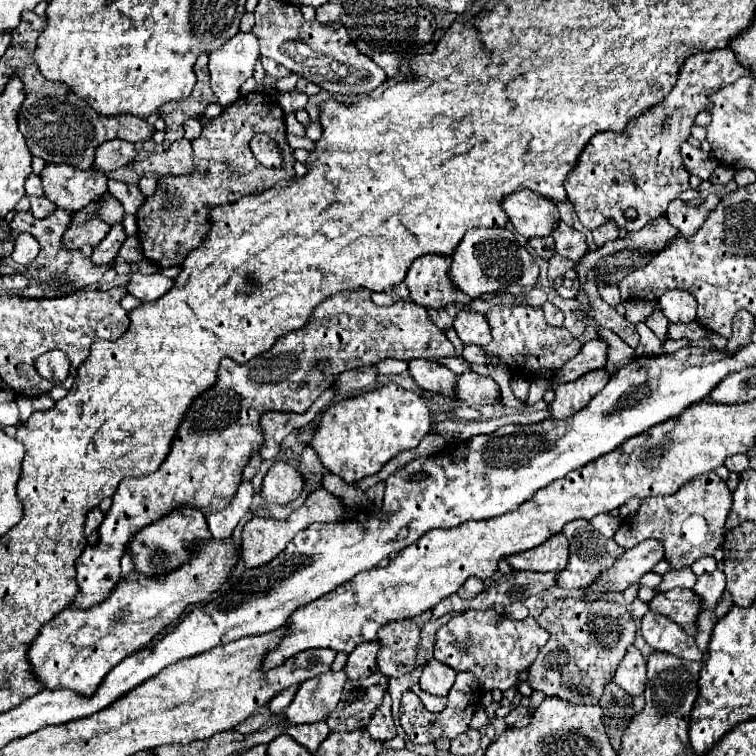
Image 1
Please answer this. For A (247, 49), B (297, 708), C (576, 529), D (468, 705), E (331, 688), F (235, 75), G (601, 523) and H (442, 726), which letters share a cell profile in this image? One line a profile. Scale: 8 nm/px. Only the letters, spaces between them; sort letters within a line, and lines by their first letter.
A F
B E
C
D H
G

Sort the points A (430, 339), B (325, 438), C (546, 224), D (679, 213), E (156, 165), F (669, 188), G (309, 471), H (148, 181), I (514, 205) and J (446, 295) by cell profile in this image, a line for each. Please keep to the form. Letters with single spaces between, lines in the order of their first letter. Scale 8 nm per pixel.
A
B
C I
D
E
F
G
H
J

